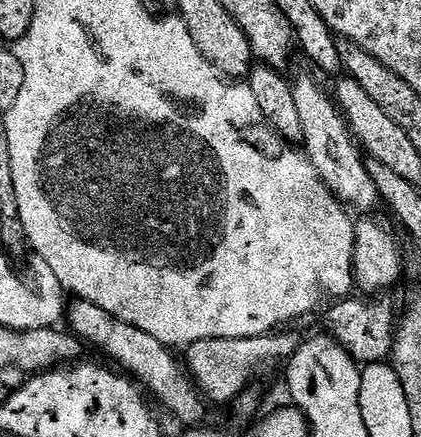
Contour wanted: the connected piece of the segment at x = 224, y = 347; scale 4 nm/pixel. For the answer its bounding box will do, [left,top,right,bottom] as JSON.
[185,331,297,402]

